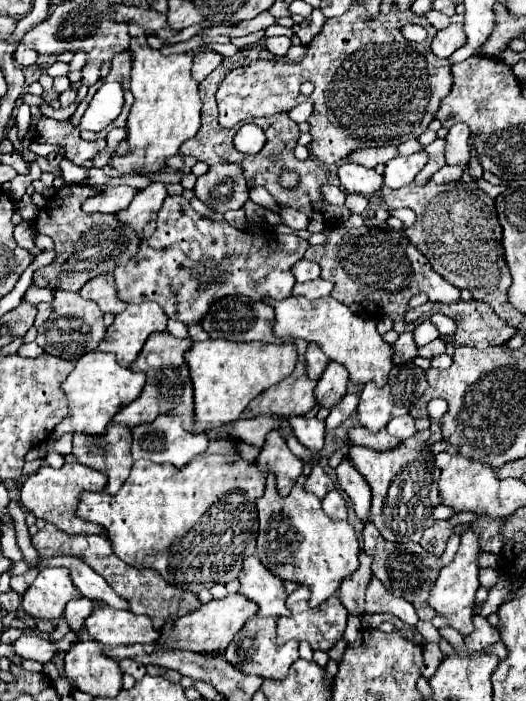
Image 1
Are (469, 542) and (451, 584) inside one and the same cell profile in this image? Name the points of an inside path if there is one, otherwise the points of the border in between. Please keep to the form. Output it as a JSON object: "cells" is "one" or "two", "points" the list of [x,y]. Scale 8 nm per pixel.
{"cells":"one","points":[[463,562]]}

